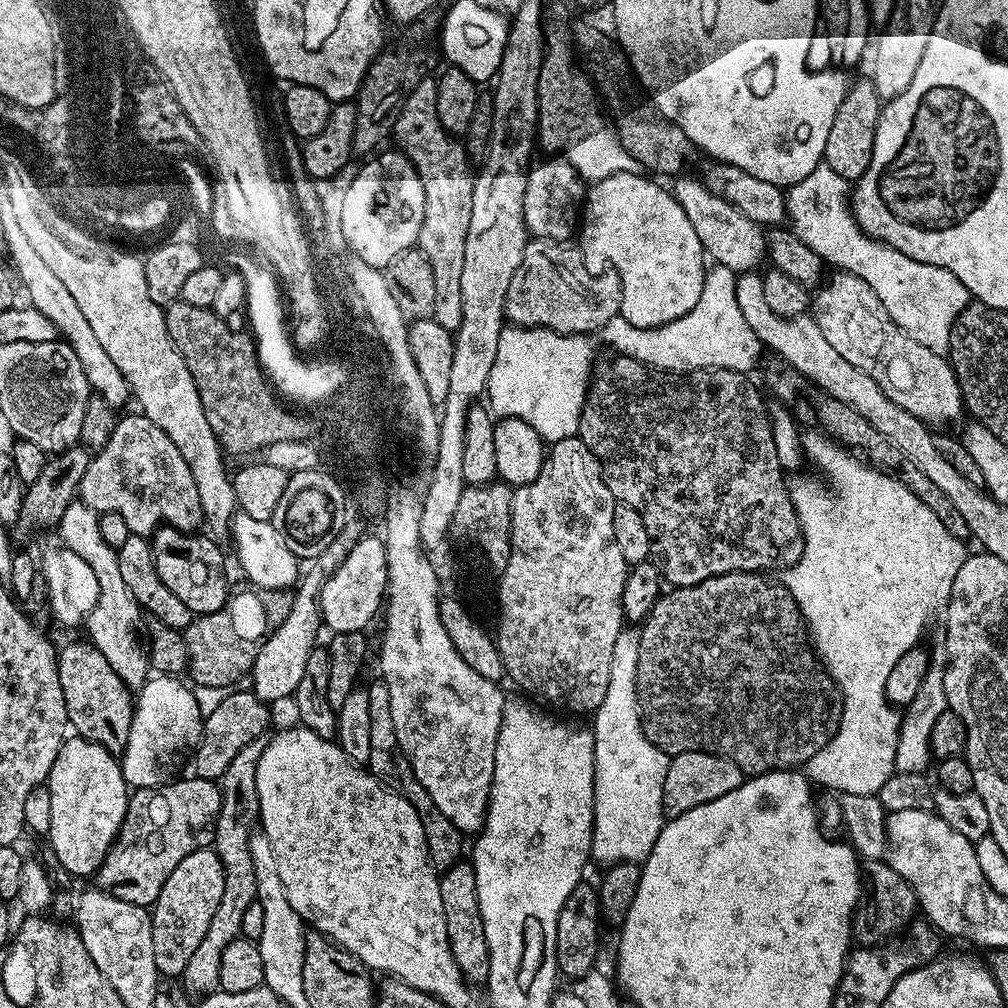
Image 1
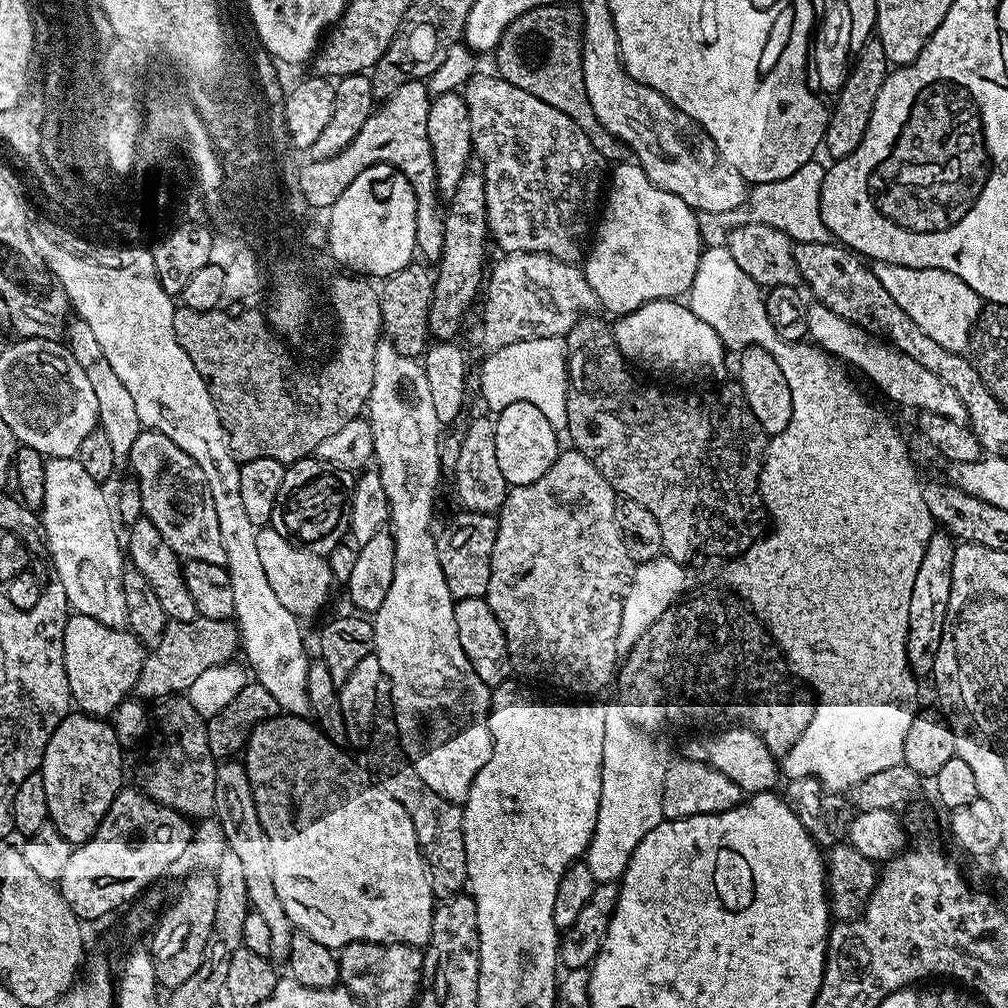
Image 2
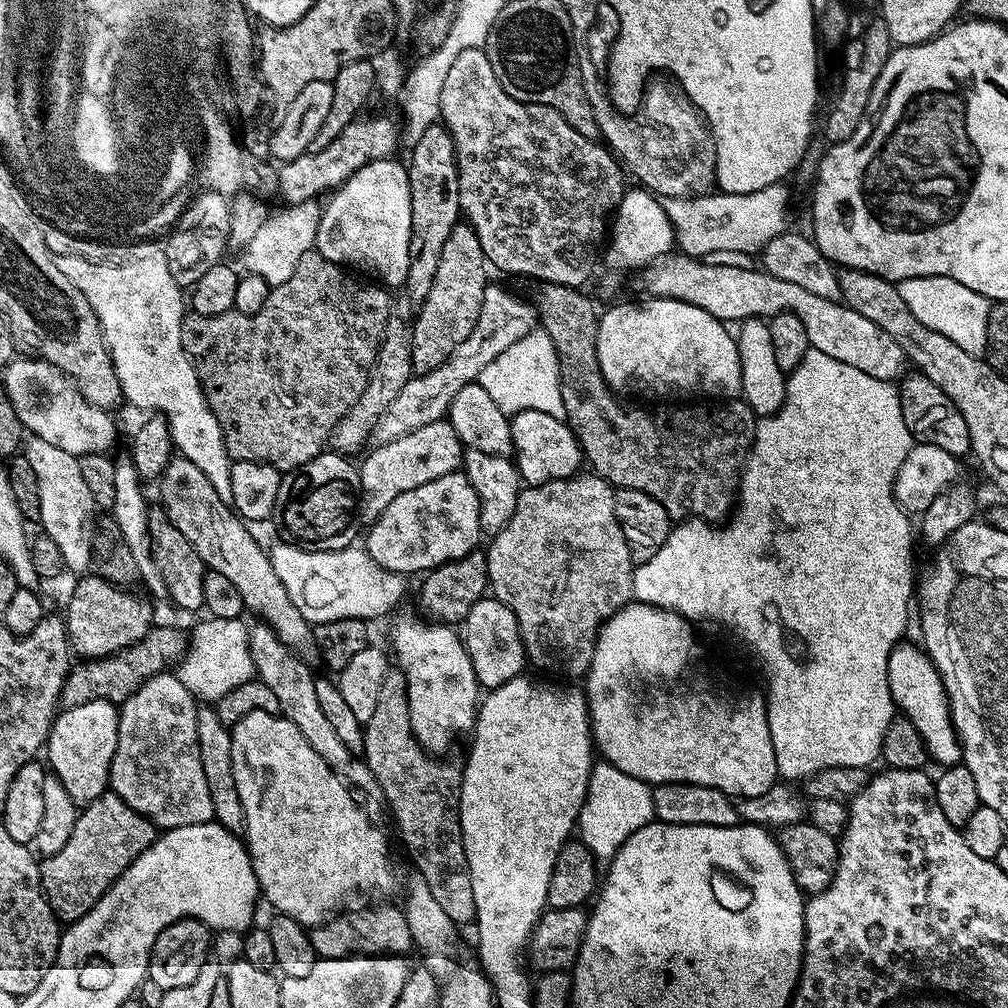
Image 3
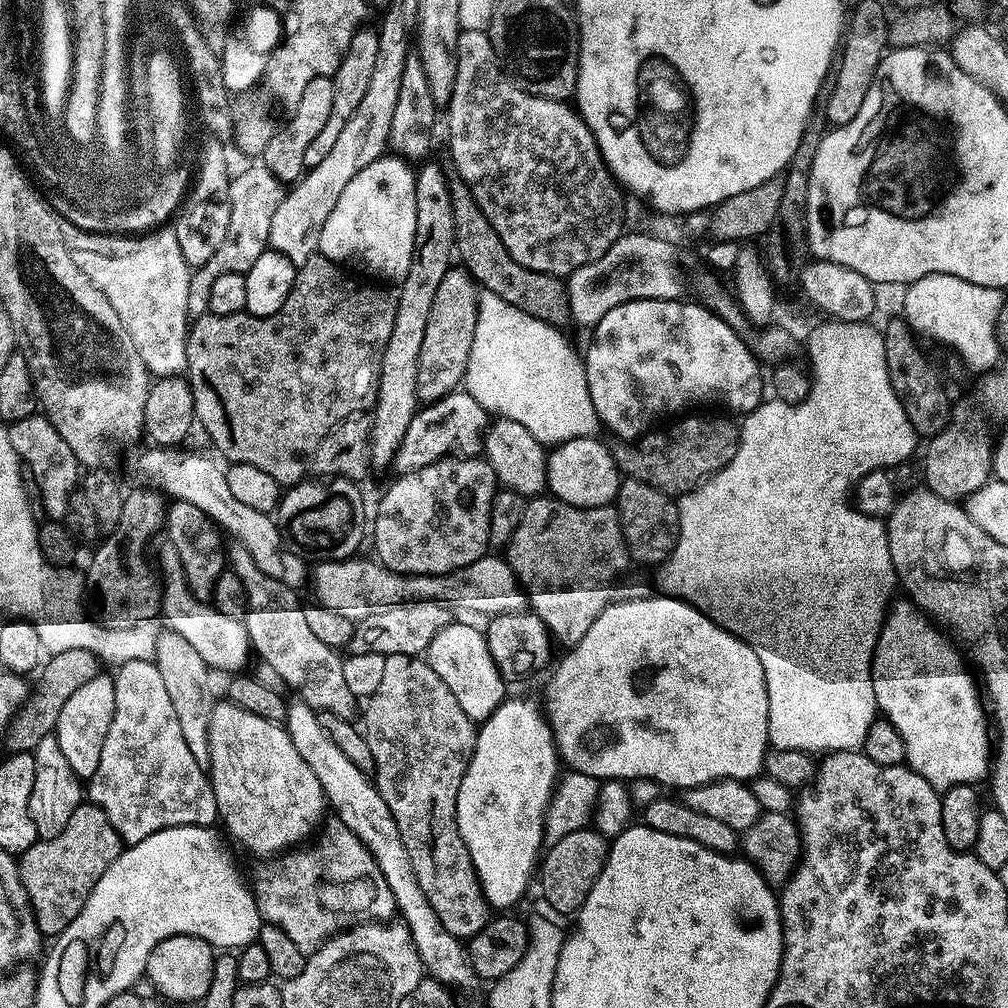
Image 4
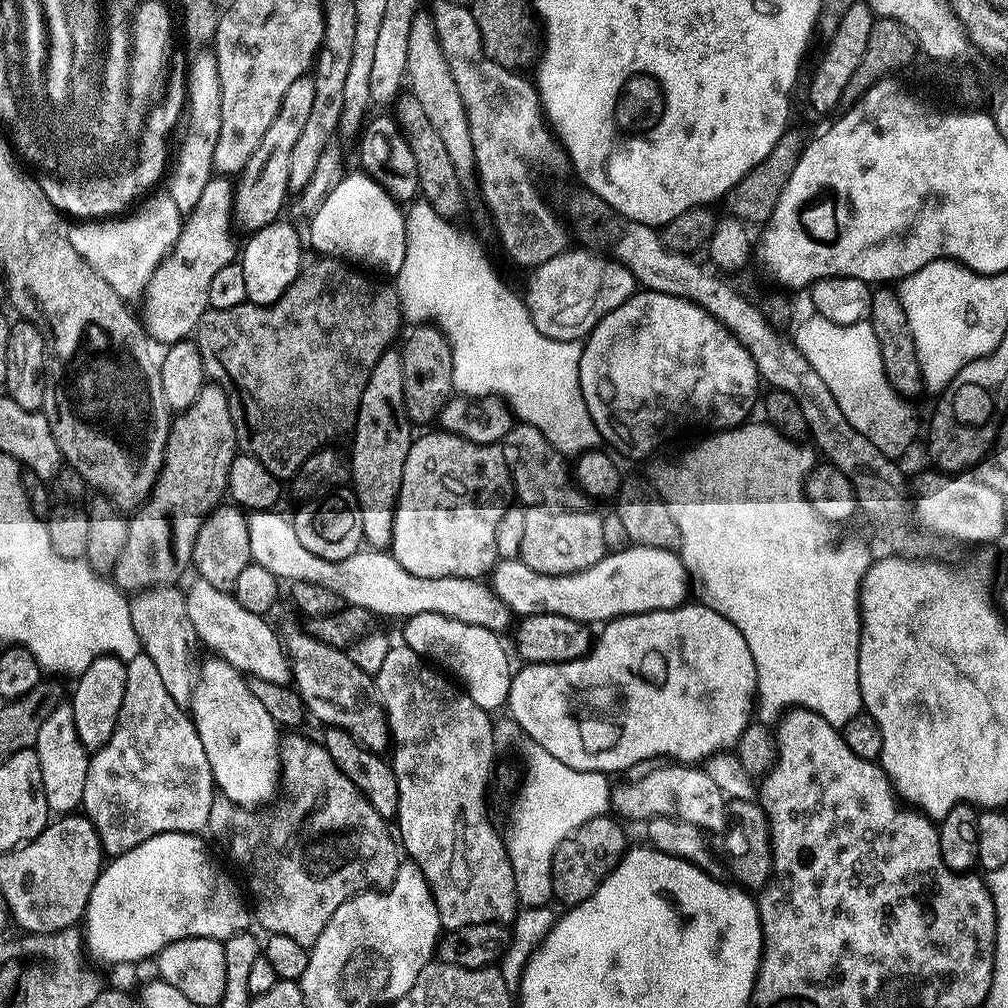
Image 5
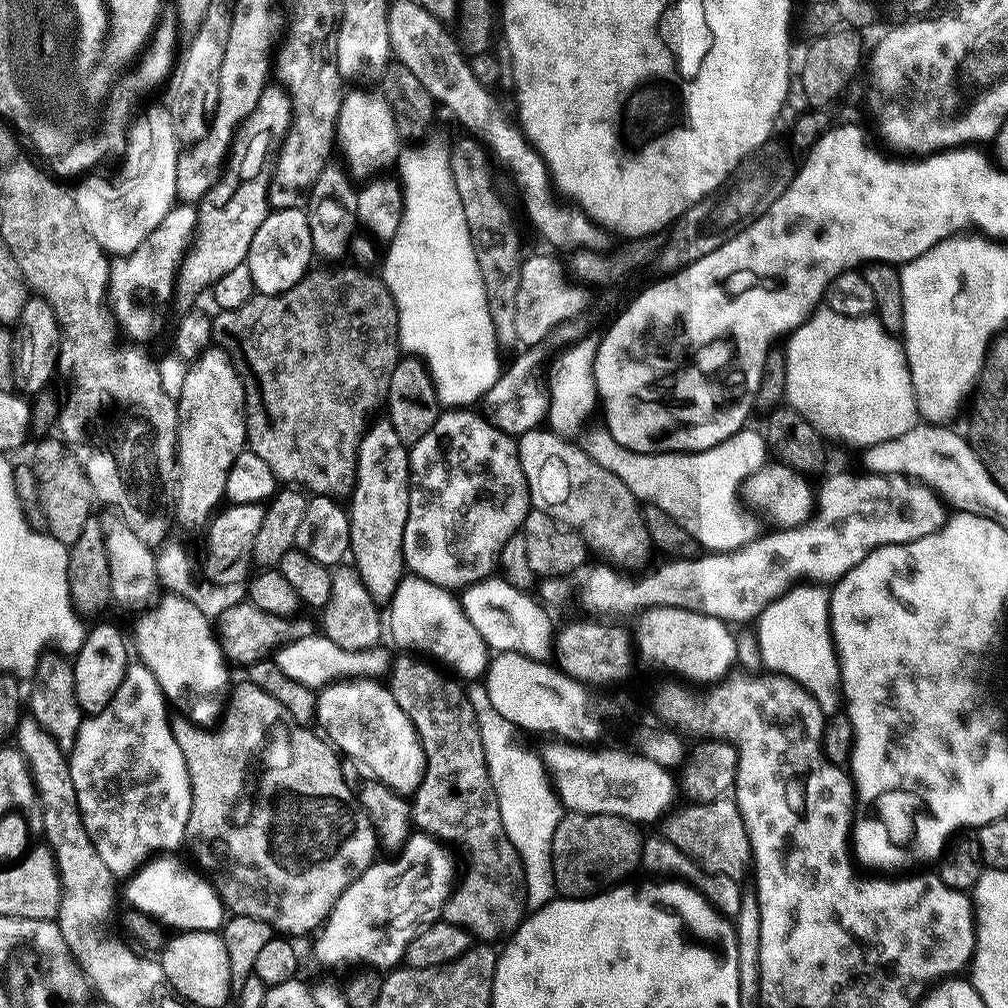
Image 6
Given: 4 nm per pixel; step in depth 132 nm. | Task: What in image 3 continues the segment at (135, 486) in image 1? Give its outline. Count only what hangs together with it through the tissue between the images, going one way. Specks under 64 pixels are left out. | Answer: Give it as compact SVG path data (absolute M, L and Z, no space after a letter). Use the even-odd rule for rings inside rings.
M180 456L169 460L158 481L158 487L159 503L166 510L170 522L178 526L178 531L197 551L206 568L224 574L237 587L245 609L253 608L254 611L261 612L264 615L261 616L263 623L275 630L283 644L308 665L315 665L320 660L320 650L316 647L313 625L302 618L298 606L290 602L286 586L282 586L282 582L278 582L278 574L274 574L271 555L252 537L252 532L248 529L251 527L236 515L229 501L218 498L218 490L210 485L206 474Z

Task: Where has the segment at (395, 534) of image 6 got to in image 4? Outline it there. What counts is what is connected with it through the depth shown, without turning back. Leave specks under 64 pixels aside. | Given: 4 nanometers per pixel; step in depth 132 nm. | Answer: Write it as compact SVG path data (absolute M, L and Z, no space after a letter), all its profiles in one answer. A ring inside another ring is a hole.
M421 163L416 173L416 229L414 230L414 254L410 262L410 270L404 280L399 281L400 292L395 293L396 313L394 314L394 330L390 330L390 342L386 342L386 350L380 359L380 377L376 379L376 402L370 412L372 434L368 438L368 454L373 465L384 468L396 459L398 446L402 438L406 438L406 430L418 411L416 391L418 390L418 354L422 350L422 338L426 334L426 318L430 314L430 306L434 302L434 294L438 294L438 282L448 272L454 260L456 231L452 217L452 195L450 182L444 178L443 172L436 164Z

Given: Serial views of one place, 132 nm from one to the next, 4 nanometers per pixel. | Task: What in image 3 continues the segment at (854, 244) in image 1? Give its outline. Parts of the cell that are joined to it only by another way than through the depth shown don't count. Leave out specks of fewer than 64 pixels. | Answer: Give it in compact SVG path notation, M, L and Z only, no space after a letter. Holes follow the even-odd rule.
M783 183L771 184L750 194L716 190L707 196L661 196L659 202L672 223L675 247L683 255L706 258L722 250L755 254L789 227L788 192L784 187ZM919 276L899 281L902 302L910 306L910 314L922 322L922 326L930 326L930 330L938 330L954 346L962 346L966 354L978 357L985 355L988 346L988 310L989 300L982 294L970 290L970 286L962 286L962 282L954 282L954 278L945 276Z

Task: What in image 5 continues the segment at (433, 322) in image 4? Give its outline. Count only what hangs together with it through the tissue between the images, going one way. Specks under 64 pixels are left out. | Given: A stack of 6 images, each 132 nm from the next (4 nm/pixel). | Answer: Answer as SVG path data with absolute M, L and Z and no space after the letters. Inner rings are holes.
M417 324L411 329L412 337L399 349L402 358L402 390L404 409L413 425L428 424L437 419L440 409L453 395L452 375L454 358L452 347L443 332L435 324Z

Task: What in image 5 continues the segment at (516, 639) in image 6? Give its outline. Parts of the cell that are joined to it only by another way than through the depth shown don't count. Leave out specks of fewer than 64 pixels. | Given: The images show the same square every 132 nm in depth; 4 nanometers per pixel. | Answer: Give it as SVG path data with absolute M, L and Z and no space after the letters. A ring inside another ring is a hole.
M276 510L251 512L247 515L245 528L253 563L264 566L282 582L315 582L338 594L345 605L362 606L377 617L407 620L419 613L436 613L482 626L497 634L503 632L512 619L509 608L493 594L485 581L478 578L421 578L403 569L390 552L381 549L362 548L340 560L319 558L303 549L291 519L278 513Z

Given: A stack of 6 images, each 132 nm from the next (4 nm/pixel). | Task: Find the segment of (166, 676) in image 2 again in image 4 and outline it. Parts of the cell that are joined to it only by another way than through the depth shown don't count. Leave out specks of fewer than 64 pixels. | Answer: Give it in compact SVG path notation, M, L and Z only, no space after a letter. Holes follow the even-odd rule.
M66 650L55 653L48 665L43 665L44 673L40 681L29 691L23 704L11 717L8 728L8 744L12 752L27 752L35 749L42 738L51 735L59 725L60 715L64 712L66 702L70 702L70 694L78 690L85 682L90 682L101 671L101 661L90 650Z

